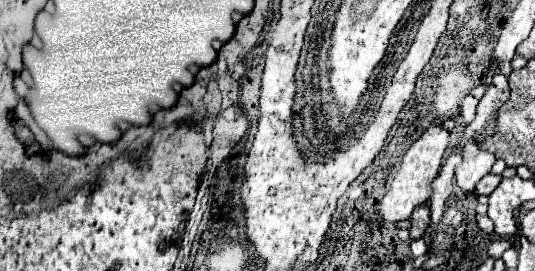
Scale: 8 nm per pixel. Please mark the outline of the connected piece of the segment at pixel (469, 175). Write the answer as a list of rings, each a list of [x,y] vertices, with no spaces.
[[[473,140],[467,142],[463,148],[463,162],[455,168],[455,180],[459,188],[465,192],[473,192],[477,182],[491,172],[493,164],[495,156],[491,156],[491,152],[483,152]]]

